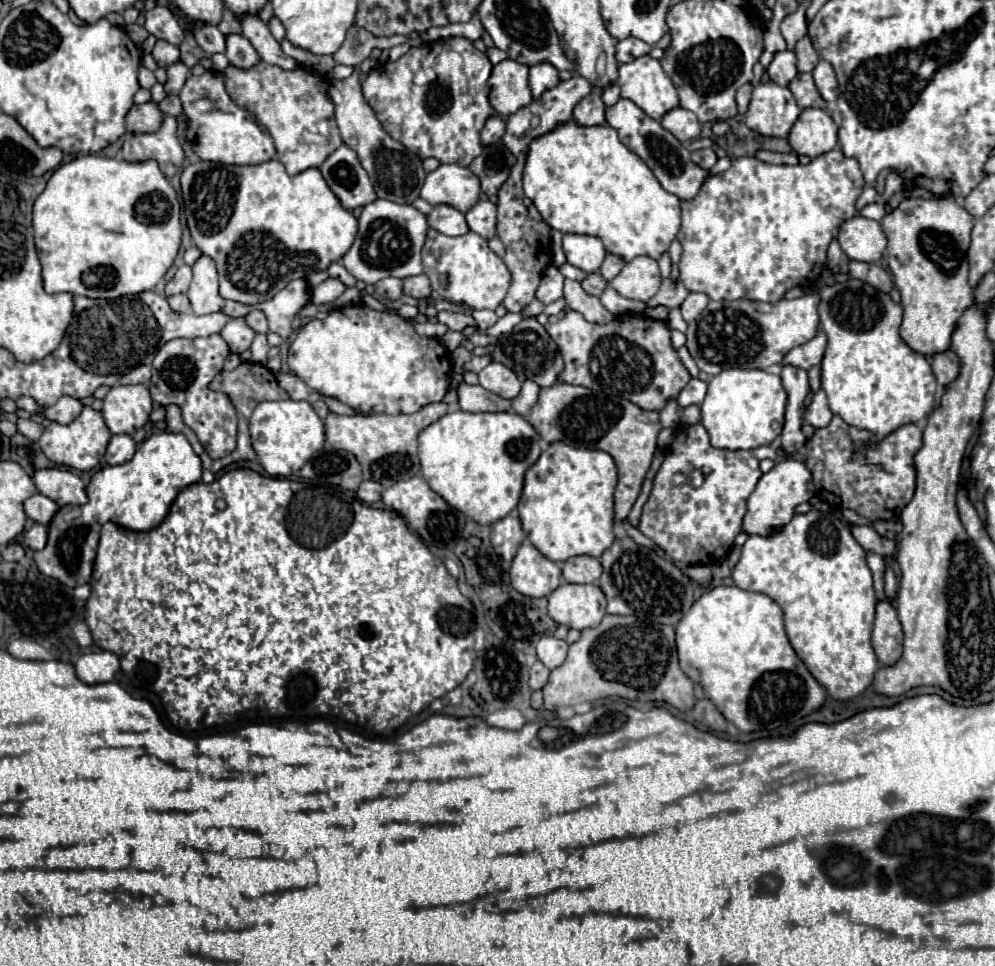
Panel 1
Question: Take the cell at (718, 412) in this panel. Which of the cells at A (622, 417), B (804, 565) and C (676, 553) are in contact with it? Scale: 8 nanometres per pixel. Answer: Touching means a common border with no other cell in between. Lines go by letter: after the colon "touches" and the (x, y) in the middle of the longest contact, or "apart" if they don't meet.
A: apart
B: apart
C: touches (720, 448)

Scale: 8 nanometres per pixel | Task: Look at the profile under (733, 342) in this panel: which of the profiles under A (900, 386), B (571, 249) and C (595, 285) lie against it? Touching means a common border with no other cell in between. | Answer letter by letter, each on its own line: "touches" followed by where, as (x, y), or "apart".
A: touches (817, 311)
B: apart
C: apart

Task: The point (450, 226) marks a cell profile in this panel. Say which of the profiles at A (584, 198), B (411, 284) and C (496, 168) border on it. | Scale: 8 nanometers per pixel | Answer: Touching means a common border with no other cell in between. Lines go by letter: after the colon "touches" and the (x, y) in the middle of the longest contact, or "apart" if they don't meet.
A: apart
B: apart
C: apart

